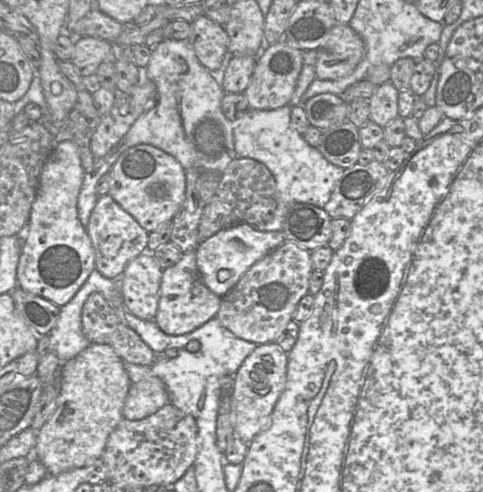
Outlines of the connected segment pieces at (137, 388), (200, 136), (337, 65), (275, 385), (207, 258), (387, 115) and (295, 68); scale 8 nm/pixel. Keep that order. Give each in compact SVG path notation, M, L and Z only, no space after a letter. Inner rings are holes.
M149 377L132 383L123 406L123 417L127 420L140 420L157 412L170 403L170 396L158 377Z
M164 39L154 46L145 75L156 85L156 105L139 116L122 139L105 156L96 159L91 170L84 172L77 209L78 218L85 228L99 197L96 188L100 178L109 173L120 155L133 146L151 145L173 156L184 169L204 168L219 173L223 173L237 157L233 122L222 112L225 92L215 81L212 72L199 62L188 40ZM178 58L182 58L188 66L185 73L179 73Z
M336 24L324 44L317 49L316 78L320 80L343 79L353 73L365 56L365 43L349 24Z
M275 342L259 344L243 361L234 375L232 390L235 437L250 443L268 425L286 385L287 366L288 353Z
M242 222L222 229L199 243L196 249L197 267L205 285L216 295L225 296L252 265L286 241L283 231L260 231Z
M391 82L384 83L376 88L369 99L370 120L385 128L398 115L399 91Z
M279 41L265 45L257 56L256 65L250 82L243 92L251 109L277 109L290 105L291 96L296 88L303 65L303 51Z

